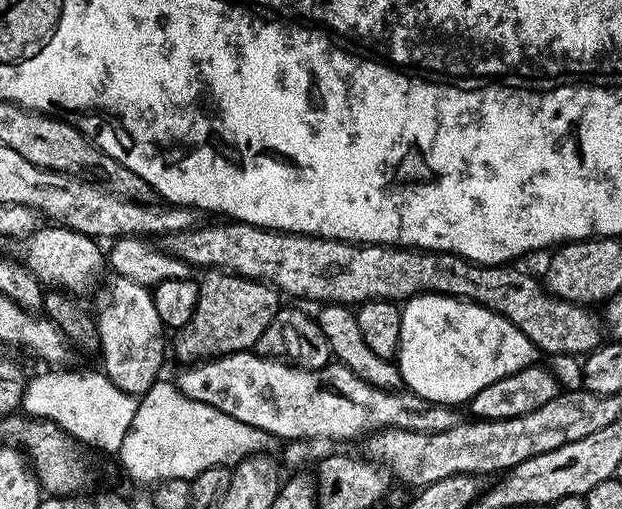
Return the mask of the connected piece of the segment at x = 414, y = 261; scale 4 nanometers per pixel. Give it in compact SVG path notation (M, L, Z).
M220 222L206 228L197 226L174 234L159 237L158 243L164 251L182 262L191 264L193 269L219 270L231 272L234 276L245 276L271 284L285 297L297 296L300 300L320 300L321 305L338 304L359 306L368 300L394 300L403 302L412 296L438 294L453 296L459 300L469 300L471 304L482 306L502 318L506 318L541 353L553 356L583 357L595 352L602 343L602 320L591 307L574 302L566 302L551 296L539 279L528 272L508 264L474 264L449 252L426 252L415 248L402 248L390 244L350 244L347 240L327 240L321 236L302 236L299 232L278 232L270 228L259 228L253 224Z

